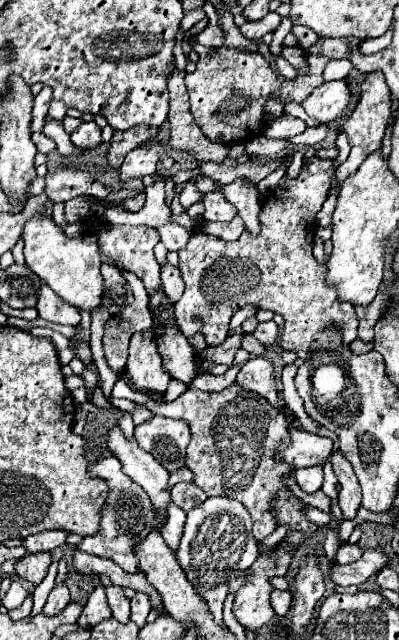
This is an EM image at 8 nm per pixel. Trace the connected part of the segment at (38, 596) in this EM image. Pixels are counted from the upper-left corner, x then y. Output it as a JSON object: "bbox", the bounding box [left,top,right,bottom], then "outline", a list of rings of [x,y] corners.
{"bbox":[31,561,58,615],"outline":[[[53,561],[49,567],[47,576],[33,591],[33,607],[31,615],[37,615],[42,612],[49,593],[55,585],[57,572],[58,562]]]}

